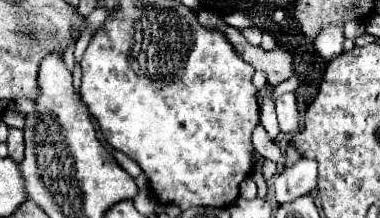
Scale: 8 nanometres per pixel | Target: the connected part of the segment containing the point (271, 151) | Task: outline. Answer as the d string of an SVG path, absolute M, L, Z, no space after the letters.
M260 123L256 125L256 131L252 133L252 141L254 141L254 149L256 149L265 160L278 163L278 159L281 159L282 154L279 146L274 143L274 141L268 139L266 129L264 129Z

